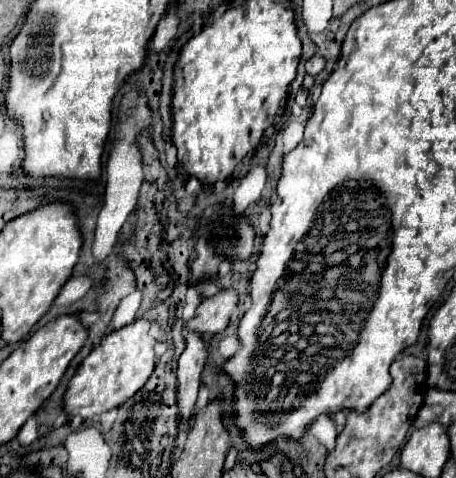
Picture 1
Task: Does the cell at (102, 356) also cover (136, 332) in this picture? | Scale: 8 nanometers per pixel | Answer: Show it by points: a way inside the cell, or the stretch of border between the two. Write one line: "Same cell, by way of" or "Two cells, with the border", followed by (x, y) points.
Same cell, by way of (118, 349)

